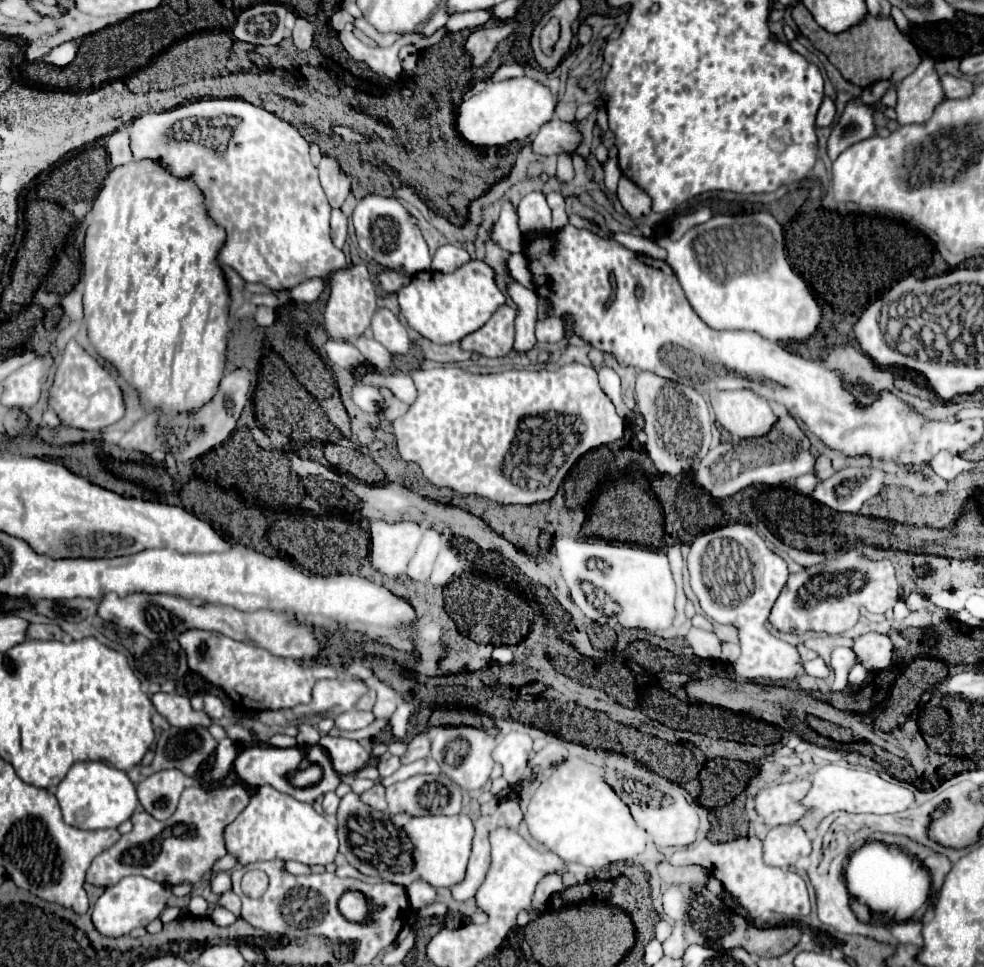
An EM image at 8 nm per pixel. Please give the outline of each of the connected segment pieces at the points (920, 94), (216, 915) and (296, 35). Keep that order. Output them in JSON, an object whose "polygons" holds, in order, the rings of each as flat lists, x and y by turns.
{"polygons":[[[922,58,918,68,898,86,898,122,922,124,928,122,940,102,946,100,940,76,930,58]],[[216,906,210,914,210,920,218,926,227,926,236,922,236,916,230,910,226,910,224,906]],[[298,18,296,20,296,26,292,30,292,40,294,40,294,46,298,50,308,50,312,46,312,36,316,34,316,28,304,20,304,18]]]}

